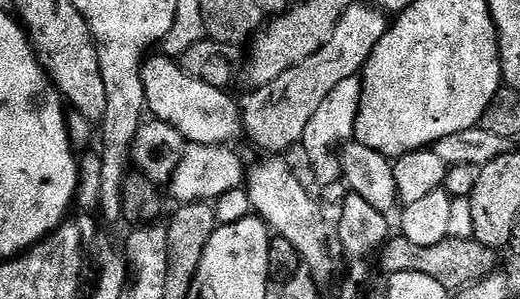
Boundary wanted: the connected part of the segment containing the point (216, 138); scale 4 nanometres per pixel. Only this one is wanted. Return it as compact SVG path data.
M165 55L147 56L142 62L142 82L147 110L157 120L180 131L191 145L225 145L243 132L242 109L227 90L217 89L200 79L192 79L175 58Z

